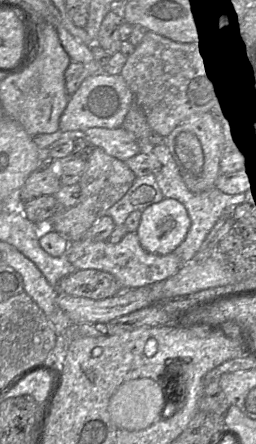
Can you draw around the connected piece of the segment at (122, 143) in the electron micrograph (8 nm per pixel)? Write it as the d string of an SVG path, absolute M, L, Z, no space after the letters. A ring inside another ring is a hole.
M91 127L83 132L84 137L94 147L102 148L108 155L121 161L126 161L141 152L134 134L123 127Z

